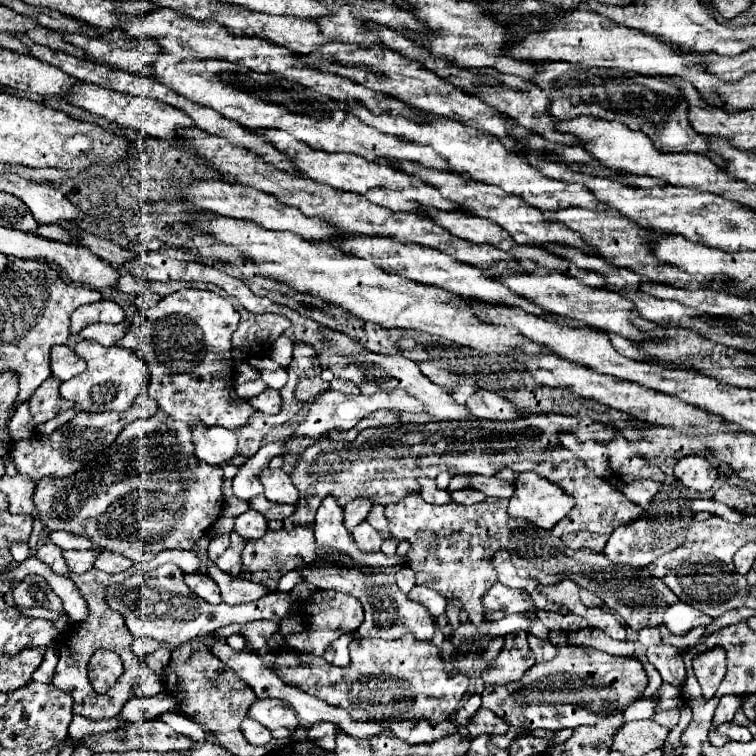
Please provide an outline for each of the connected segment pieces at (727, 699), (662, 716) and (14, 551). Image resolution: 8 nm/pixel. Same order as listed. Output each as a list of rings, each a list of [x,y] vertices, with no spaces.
[[[723,696],[717,710],[715,710],[715,718],[713,718],[713,726],[719,726],[719,724],[725,724],[725,722],[731,722],[735,712],[741,708],[743,704],[743,698],[741,696]]]
[[[665,710],[665,712],[659,712],[653,716],[653,720],[661,726],[667,726],[669,730],[679,722],[679,710]]]
[[[13,542],[13,544],[11,544],[11,556],[13,556],[15,562],[23,562],[23,560],[27,560],[29,554],[31,554],[29,542],[17,542],[17,544]]]

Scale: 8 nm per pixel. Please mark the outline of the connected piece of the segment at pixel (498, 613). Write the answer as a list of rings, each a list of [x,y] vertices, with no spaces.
[[[495,584],[491,592],[483,596],[483,604],[487,620],[501,620],[507,614],[527,612],[531,605],[523,596],[523,590],[509,588],[505,584]]]

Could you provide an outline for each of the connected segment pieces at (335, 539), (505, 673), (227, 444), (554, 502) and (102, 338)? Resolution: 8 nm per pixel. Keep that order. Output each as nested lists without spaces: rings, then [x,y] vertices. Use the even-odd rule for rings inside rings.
[[[327,496],[321,502],[321,506],[317,510],[313,532],[315,532],[315,538],[317,538],[317,546],[339,550],[341,554],[351,556],[357,566],[399,566],[399,564],[409,564],[409,560],[405,556],[399,556],[399,554],[385,556],[383,552],[373,552],[373,554],[361,552],[355,546],[355,540],[353,540],[351,532],[343,526],[343,508],[337,504],[335,496]]]
[[[527,632],[509,634],[501,654],[483,670],[481,678],[485,686],[505,686],[521,680],[533,664],[535,656],[527,644]]]
[[[193,428],[195,456],[207,464],[225,464],[237,456],[237,436],[225,428]]]
[[[523,472],[515,484],[515,494],[509,500],[509,514],[527,518],[543,530],[551,530],[575,506],[575,500],[557,484],[535,472]]]
[[[121,322],[121,324],[91,324],[87,330],[83,330],[79,336],[87,338],[87,340],[95,340],[101,346],[113,346],[117,340],[123,338],[123,334],[127,332],[129,322]]]

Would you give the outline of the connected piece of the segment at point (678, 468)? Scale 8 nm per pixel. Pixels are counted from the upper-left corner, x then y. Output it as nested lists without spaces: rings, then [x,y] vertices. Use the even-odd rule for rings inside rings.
[[[685,456],[675,464],[675,478],[687,488],[707,492],[717,480],[717,466],[703,456]]]

